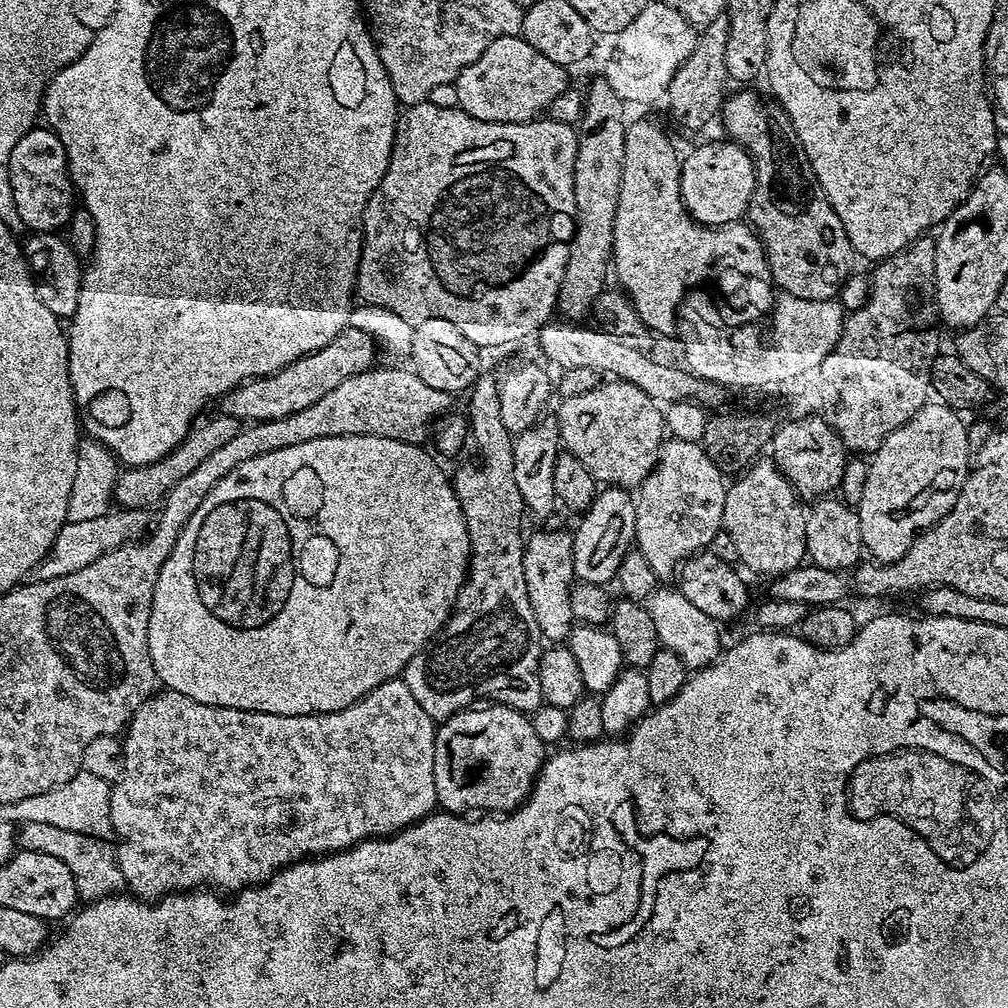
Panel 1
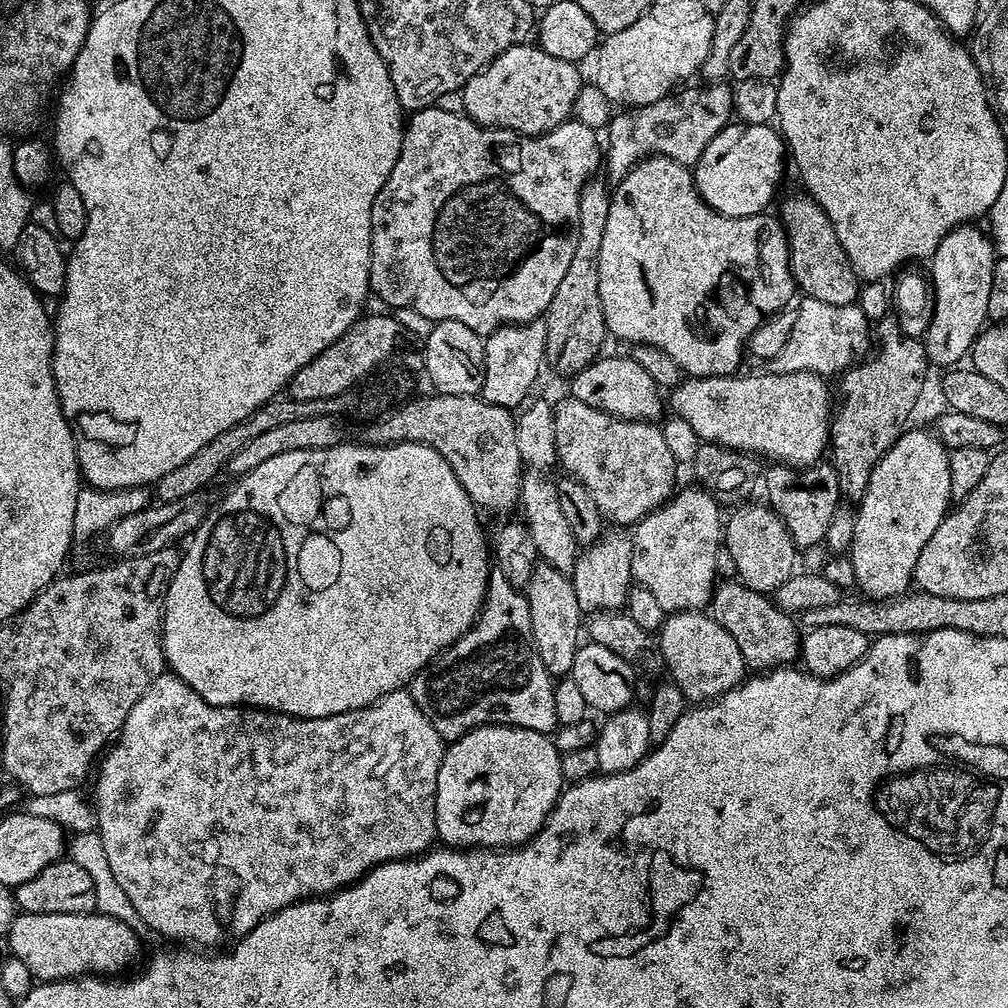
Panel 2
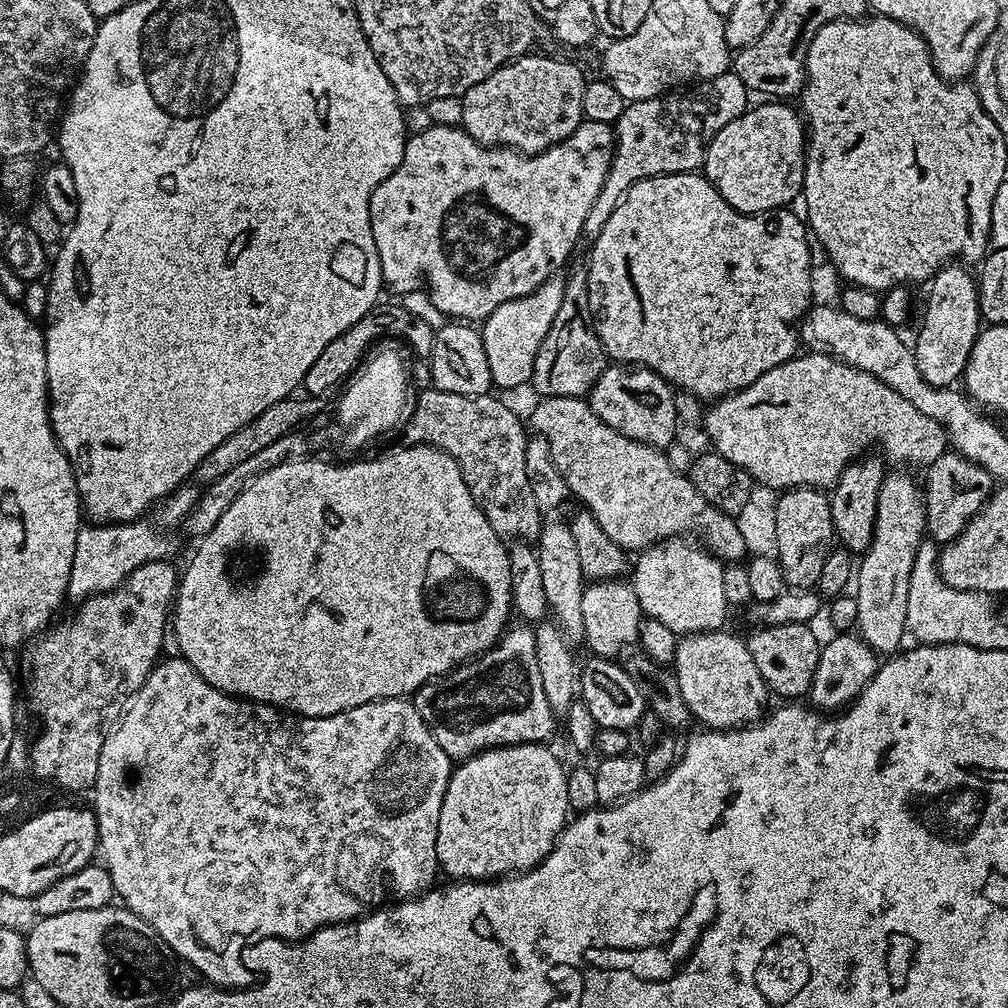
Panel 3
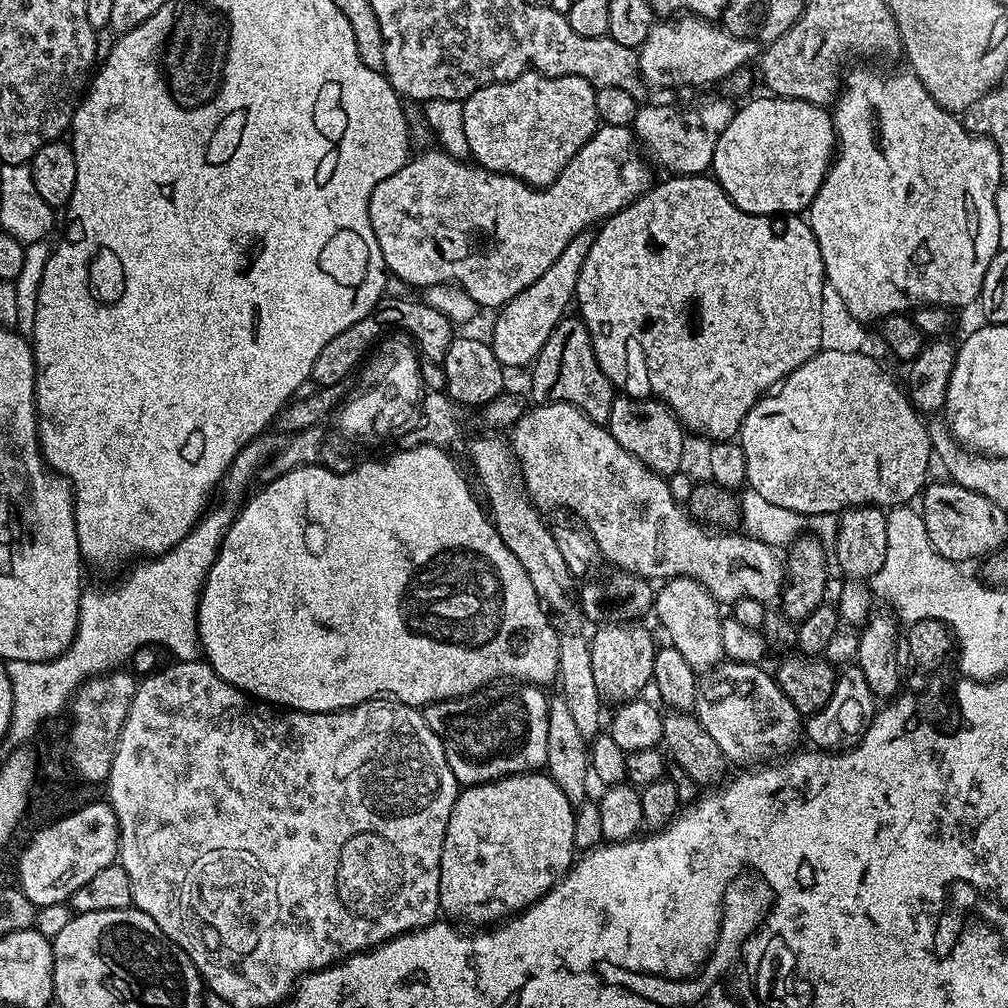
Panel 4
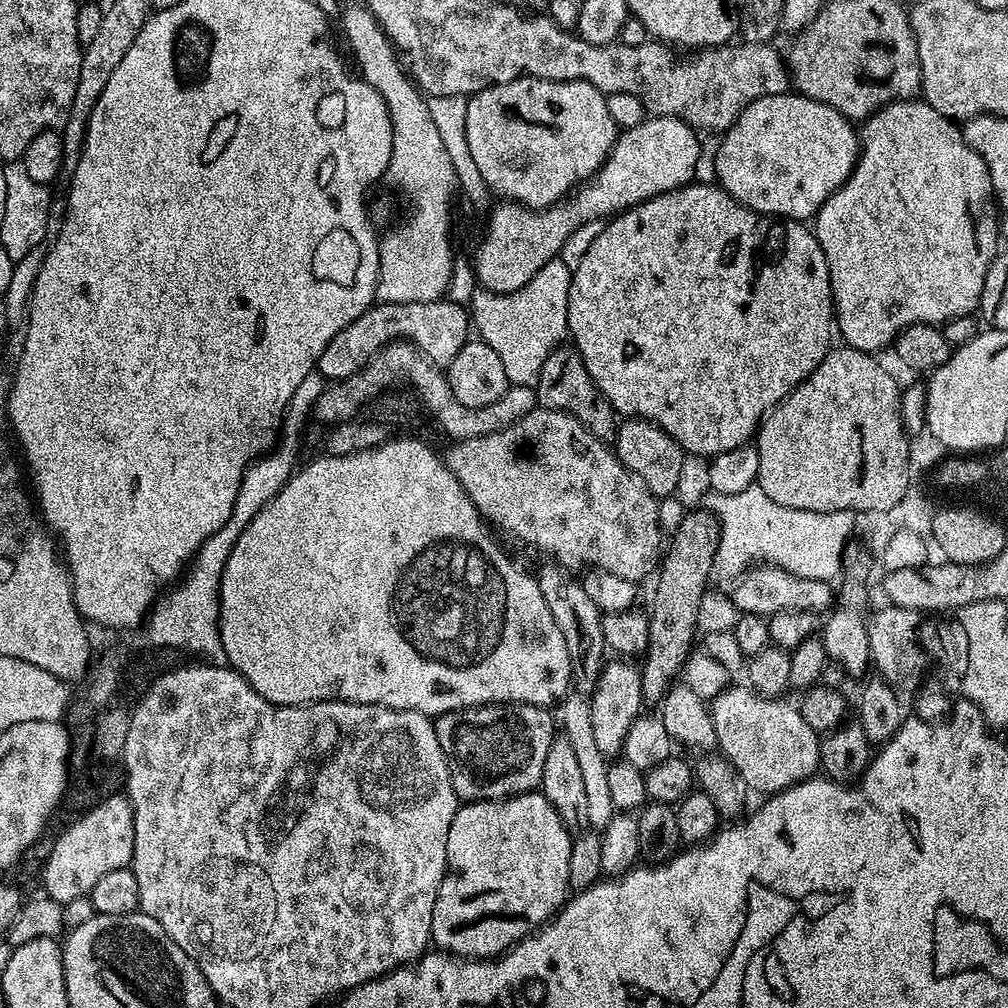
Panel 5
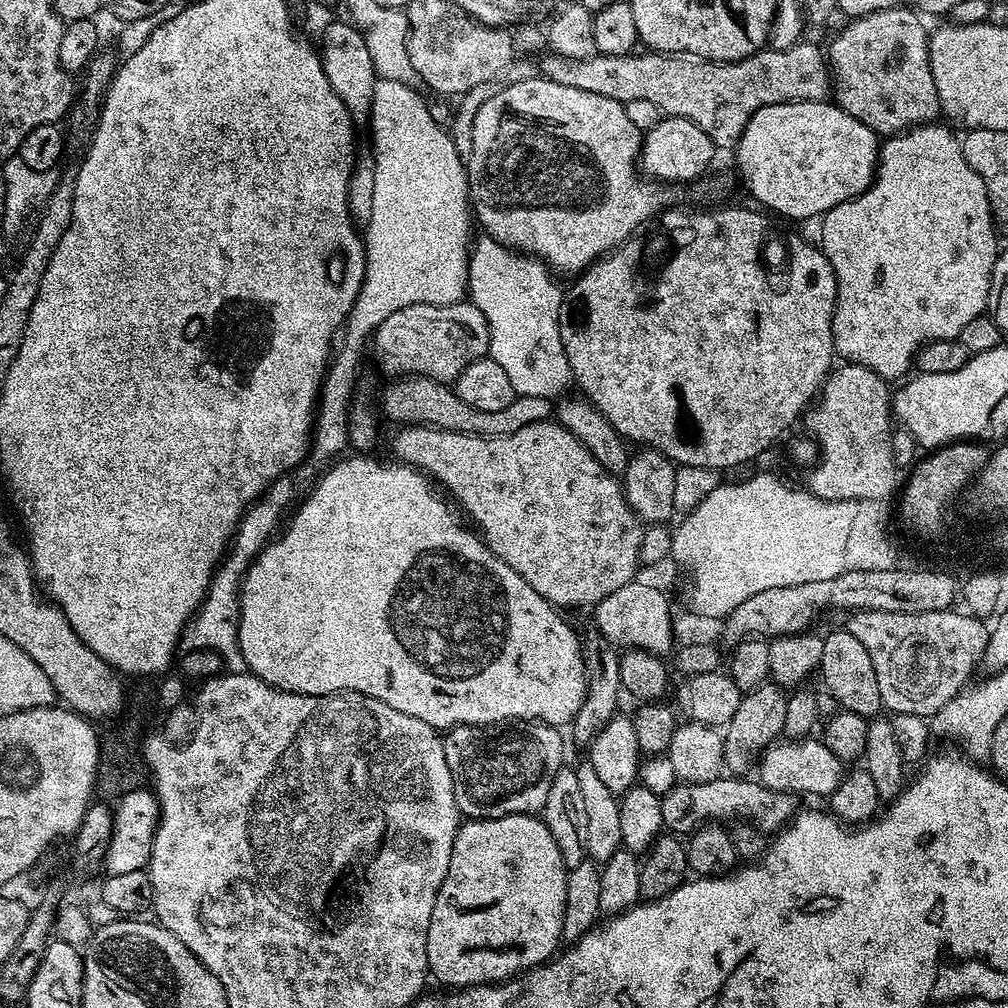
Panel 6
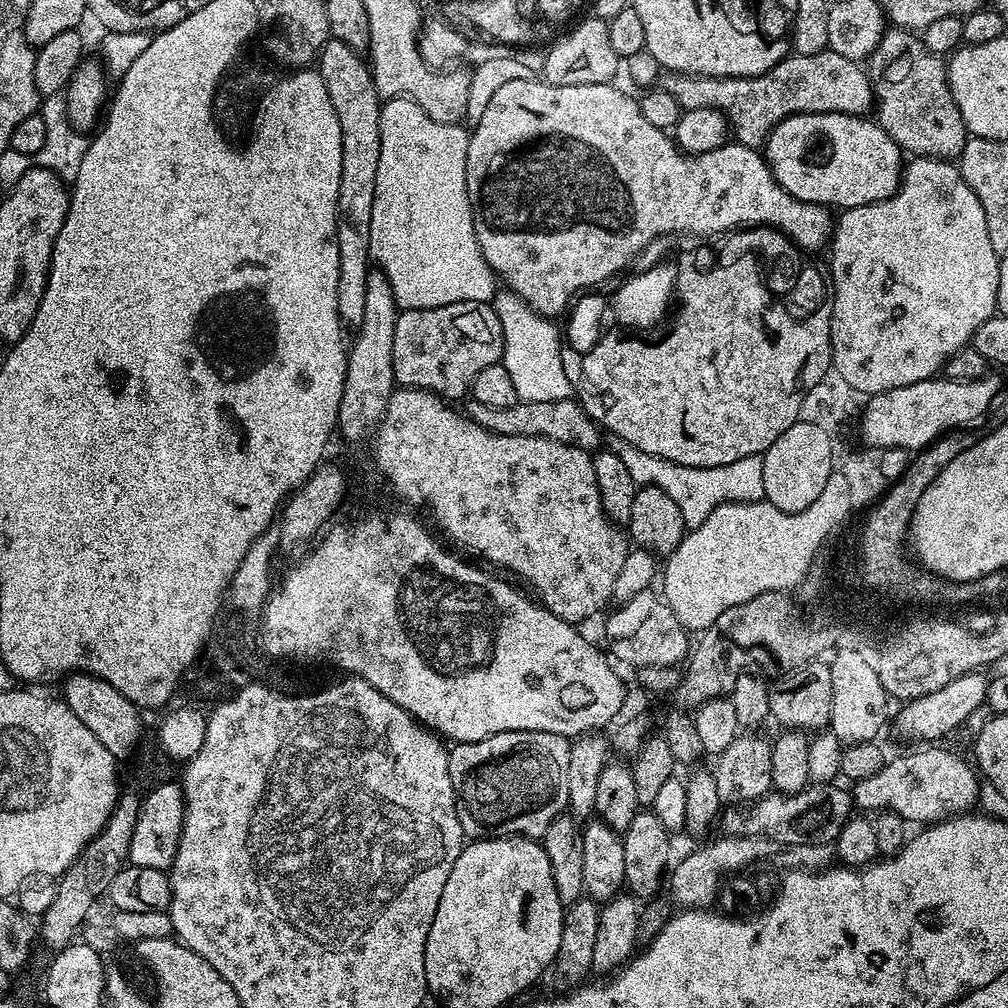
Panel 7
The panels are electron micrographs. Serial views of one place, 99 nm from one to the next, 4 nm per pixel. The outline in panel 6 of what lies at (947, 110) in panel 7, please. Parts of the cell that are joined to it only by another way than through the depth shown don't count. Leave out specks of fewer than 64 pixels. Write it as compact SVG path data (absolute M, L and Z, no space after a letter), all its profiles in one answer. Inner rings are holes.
M908 6L878 10L874 14L849 19L848 25L829 42L828 48L826 44L826 63L830 69L835 103L881 137L895 136L898 132L919 128L921 124L931 124L941 115L938 90L934 90L934 74L930 74L930 32L924 29L923 22Z

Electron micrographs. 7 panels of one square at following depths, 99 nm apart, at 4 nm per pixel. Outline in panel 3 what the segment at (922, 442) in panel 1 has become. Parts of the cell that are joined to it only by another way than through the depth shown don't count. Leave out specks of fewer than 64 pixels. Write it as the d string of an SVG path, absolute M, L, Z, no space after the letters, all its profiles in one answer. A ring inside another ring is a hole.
M892 470L885 475L883 482L880 484L878 490L878 514L876 515L876 521L874 522L874 538L870 542L870 546L862 553L858 560L858 567L854 572L854 597L857 602L857 620L855 627L858 629L858 635L860 639L864 640L873 651L877 654L895 654L901 651L904 638L906 639L907 629L907 598L909 597L910 591L910 576L911 571L914 568L915 555L918 554L919 546L926 540L925 524L927 522L927 514L924 511L925 493L922 491L921 485L915 484L910 477L907 476L907 471L904 470Z

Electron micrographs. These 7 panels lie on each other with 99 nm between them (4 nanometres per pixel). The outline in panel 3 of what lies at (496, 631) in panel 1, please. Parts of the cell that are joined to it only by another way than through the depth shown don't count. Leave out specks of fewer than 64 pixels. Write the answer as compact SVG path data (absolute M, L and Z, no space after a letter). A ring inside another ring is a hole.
M554 275L530 294L502 302L498 310L483 320L479 333L486 350L486 362L490 362L492 382L497 389L516 388L519 384L527 385L531 381L538 346L546 342L546 334L550 334L550 326L562 306L564 281L563 275ZM522 626L524 628L516 628L505 631L504 635L492 645L488 651L483 652L481 656L475 657L471 662L453 668L444 676L438 676L435 680L428 680L420 689L411 697L410 703L418 710L418 714L422 718L422 722L428 724L428 729L434 734L434 738L438 742L438 746L442 746L442 750L446 750L446 754L453 762L461 760L469 760L472 756L477 756L480 752L485 752L488 748L505 748L507 744L544 744L556 732L556 717L550 710L550 702L546 702L546 690L542 690L542 678L538 675L538 658L536 657L536 634L531 627Z

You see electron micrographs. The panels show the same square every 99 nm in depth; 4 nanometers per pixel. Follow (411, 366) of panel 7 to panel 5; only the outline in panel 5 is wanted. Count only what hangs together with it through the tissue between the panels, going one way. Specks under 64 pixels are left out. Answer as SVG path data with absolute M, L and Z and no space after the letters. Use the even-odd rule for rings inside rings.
M448 298L434 301L388 304L376 302L354 322L350 322L322 350L315 371L324 375L325 381L345 380L354 374L372 356L377 356L385 344L407 342L423 352L436 366L447 366L470 339L470 316L461 305Z

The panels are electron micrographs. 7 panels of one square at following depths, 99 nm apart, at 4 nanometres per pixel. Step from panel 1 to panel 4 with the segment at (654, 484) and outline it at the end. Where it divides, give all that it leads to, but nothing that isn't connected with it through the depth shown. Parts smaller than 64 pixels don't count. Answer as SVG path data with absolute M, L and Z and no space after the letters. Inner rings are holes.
M673 576L659 585L654 596L654 613L660 619L664 632L668 635L667 643L690 662L690 666L697 670L709 669L719 663L724 657L722 646L722 615L720 616L721 605L705 584L695 580L692 576Z

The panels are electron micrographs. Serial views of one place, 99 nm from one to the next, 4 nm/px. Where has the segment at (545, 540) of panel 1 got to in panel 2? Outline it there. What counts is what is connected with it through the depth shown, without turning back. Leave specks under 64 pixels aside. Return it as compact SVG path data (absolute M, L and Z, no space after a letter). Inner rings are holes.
M543 562L537 563L530 574L526 595L530 610L530 630L534 634L538 658L542 658L542 666L546 666L549 676L567 677L574 666L574 654L582 643L582 613L578 598L574 598L574 586L569 573L560 572Z

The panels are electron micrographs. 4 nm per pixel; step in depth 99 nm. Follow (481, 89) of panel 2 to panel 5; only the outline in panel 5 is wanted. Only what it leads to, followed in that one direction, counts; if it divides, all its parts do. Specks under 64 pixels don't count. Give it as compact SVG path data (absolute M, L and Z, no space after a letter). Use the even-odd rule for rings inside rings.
M523 75L508 84L473 92L466 106L467 145L489 192L493 197L523 204L525 208L550 208L561 203L577 186L591 180L604 165L617 135L607 95L581 80L539 80Z

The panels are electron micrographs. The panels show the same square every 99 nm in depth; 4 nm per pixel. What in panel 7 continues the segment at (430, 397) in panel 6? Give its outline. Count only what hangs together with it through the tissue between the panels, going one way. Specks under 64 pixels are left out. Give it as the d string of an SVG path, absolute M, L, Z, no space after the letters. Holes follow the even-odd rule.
M572 398L556 401L518 402L514 406L505 408L491 408L477 403L473 403L471 407L471 419L475 420L481 428L497 432L499 436L545 436L563 444L574 444L577 448L585 450L595 449L597 447L595 444L600 444L602 440L602 432L596 421L588 417L588 413L584 411L583 407Z

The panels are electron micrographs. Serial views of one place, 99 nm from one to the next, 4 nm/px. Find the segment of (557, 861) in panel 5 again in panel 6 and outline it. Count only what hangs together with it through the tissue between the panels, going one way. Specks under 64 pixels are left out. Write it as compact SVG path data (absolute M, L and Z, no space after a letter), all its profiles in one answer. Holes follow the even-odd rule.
M510 814L489 820L465 819L456 831L454 850L450 854L450 866L446 870L446 878L438 890L438 898L434 902L434 914L430 914L430 930L426 930L426 958L431 979L445 984L440 986L448 990L473 988L479 984L502 984L506 980L519 976L521 972L529 968L539 968L547 964L557 955L562 944L562 914L566 910L567 881L568 867L562 862L558 842L554 842L554 838L550 838L550 830L539 815Z

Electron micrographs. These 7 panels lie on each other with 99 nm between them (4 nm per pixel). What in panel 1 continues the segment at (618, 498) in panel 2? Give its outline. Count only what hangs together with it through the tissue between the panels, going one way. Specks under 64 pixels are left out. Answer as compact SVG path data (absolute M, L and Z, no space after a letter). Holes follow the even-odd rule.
M605 379L586 394L565 396L554 413L560 428L561 445L590 470L597 482L629 490L639 489L640 483L653 472L660 457L660 445L666 439L664 413L661 405L625 380Z

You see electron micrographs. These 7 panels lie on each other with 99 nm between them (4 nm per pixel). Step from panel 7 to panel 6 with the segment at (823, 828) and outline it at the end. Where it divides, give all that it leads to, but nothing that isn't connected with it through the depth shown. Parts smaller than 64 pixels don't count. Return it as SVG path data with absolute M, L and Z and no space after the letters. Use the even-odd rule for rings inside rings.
M721 776L710 782L698 784L677 783L670 791L663 793L660 799L660 809L664 828L672 834L683 836L693 833L698 822L715 820L727 822L732 816L749 822L763 834L774 834L787 825L791 819L789 793L774 792L763 786L758 780L738 776Z

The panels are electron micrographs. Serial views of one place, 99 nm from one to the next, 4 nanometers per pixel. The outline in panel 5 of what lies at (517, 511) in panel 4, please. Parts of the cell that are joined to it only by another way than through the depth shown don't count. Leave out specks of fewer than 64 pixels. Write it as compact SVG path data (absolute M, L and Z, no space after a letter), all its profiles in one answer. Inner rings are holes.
M548 560L536 572L537 584L546 604L566 641L566 648L572 661L573 683L580 684L579 691L590 694L596 689L600 670L606 660L606 645L602 634L602 613L599 606L586 594L583 583L572 578L573 573L561 567L556 561Z

